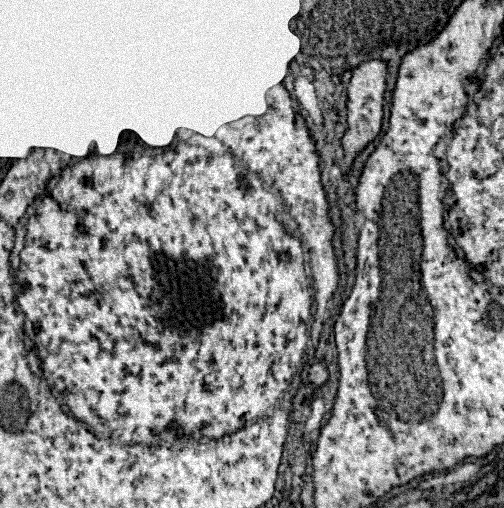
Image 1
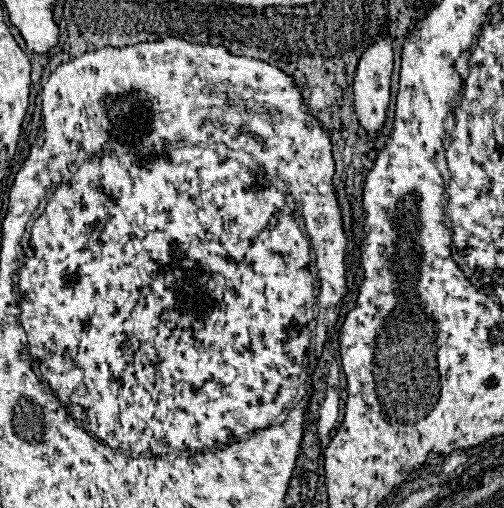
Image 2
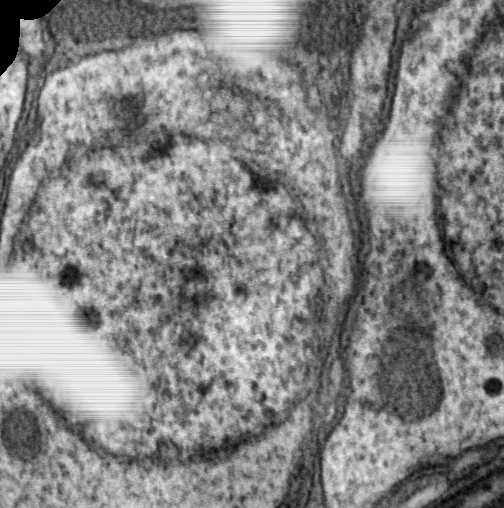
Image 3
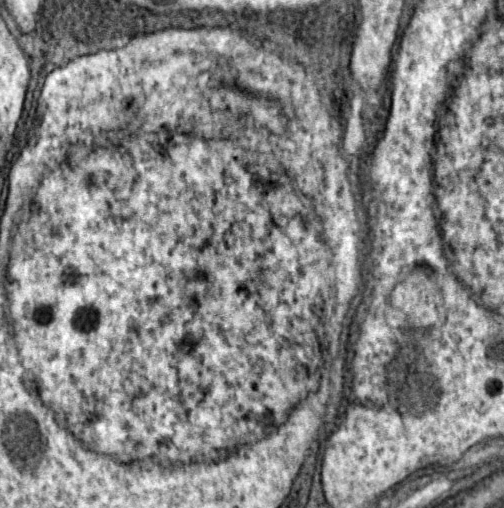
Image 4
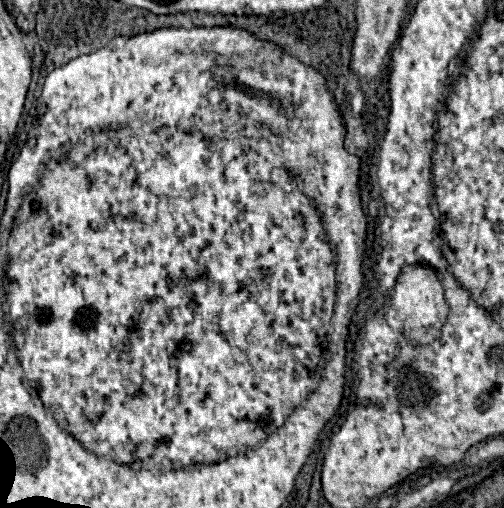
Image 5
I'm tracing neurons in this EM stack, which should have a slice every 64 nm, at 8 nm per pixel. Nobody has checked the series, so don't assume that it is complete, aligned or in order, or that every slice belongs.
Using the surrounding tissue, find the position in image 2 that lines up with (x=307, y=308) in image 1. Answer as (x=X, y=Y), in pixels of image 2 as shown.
(x=303, y=311)

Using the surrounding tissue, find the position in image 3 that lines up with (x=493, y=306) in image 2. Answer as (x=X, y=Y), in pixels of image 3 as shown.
(x=489, y=308)

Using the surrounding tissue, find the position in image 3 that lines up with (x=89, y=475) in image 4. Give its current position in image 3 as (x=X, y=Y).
(x=89, y=475)

